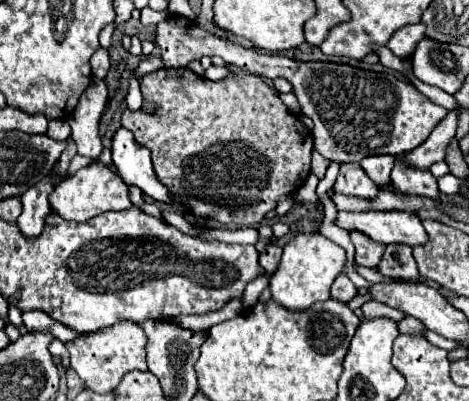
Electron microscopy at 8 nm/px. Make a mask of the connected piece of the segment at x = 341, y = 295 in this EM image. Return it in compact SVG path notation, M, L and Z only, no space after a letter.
M341 273L331 287L331 297L341 303L349 303L355 295L357 295L357 287L349 281L349 277L345 273Z

